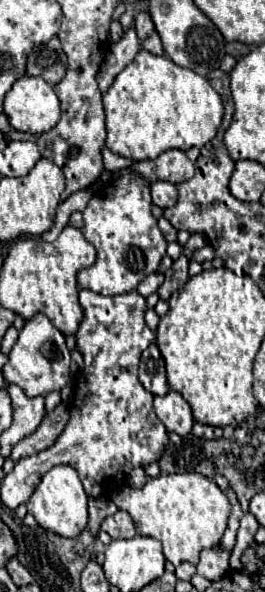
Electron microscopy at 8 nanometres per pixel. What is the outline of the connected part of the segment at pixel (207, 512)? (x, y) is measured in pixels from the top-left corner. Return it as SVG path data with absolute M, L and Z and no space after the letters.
M161 474L149 478L143 488L123 486L111 500L131 514L137 534L157 538L163 544L165 558L175 566L181 562L197 564L203 548L219 544L231 512L227 496L201 474Z

